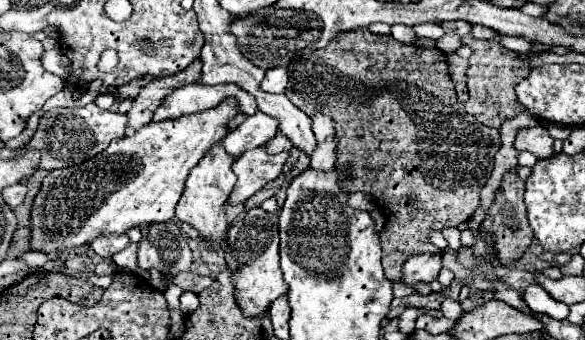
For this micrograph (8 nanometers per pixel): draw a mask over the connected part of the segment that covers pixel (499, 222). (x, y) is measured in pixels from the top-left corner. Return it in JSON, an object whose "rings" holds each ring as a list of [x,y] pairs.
{"rings":[[[511,168],[503,176],[503,182],[501,182],[499,190],[495,192],[495,202],[491,206],[489,218],[483,222],[483,226],[489,230],[489,234],[495,240],[495,250],[497,250],[499,262],[503,266],[509,266],[515,260],[519,260],[523,256],[523,252],[533,242],[533,230],[531,230],[529,222],[527,222],[527,210],[525,210],[525,204],[523,204],[523,192],[525,192],[525,182],[517,176],[517,168]]]}

